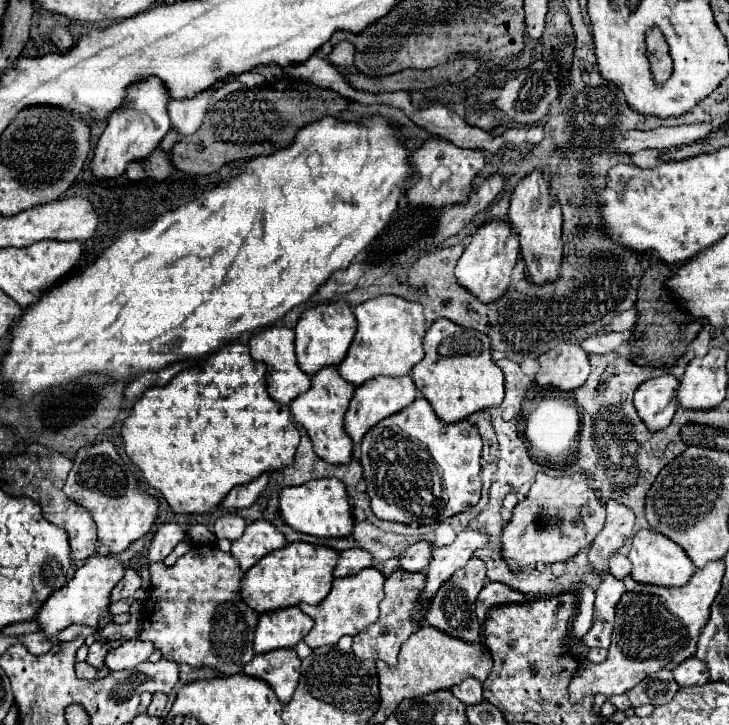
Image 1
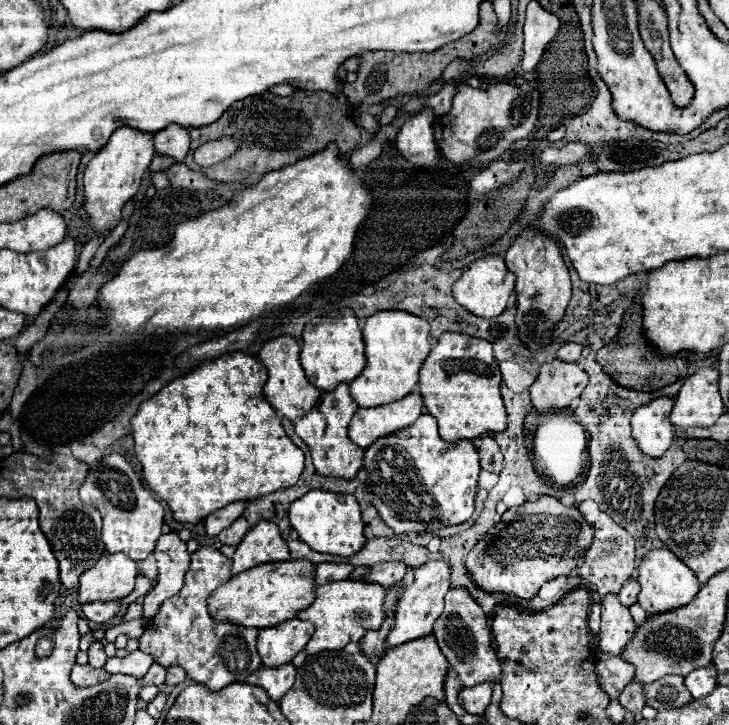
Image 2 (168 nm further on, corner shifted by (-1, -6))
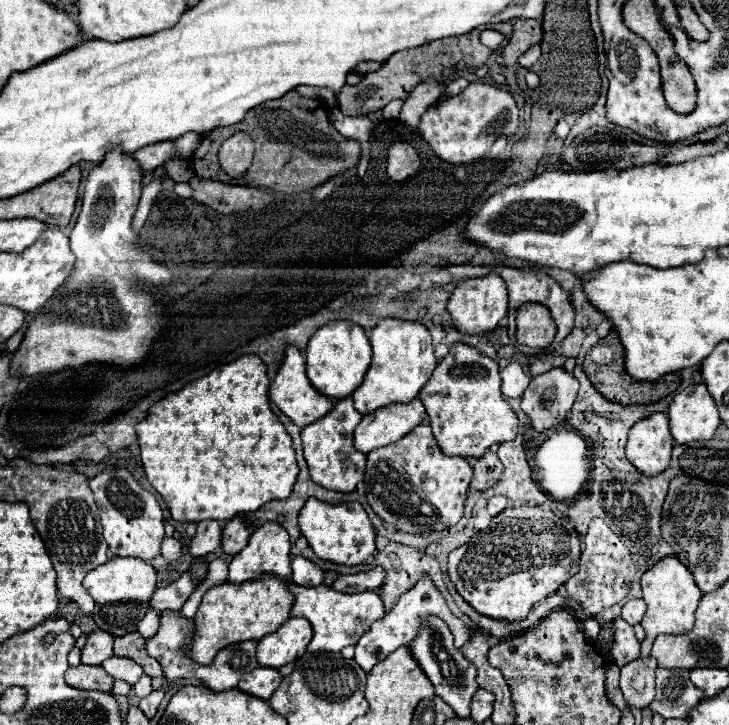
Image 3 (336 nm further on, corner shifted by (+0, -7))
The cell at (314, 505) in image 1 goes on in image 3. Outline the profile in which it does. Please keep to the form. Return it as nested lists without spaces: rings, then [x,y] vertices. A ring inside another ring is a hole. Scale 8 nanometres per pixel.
[[[315,498],[307,500],[303,512],[299,512],[299,528],[301,534],[307,538],[313,552],[327,562],[343,564],[343,566],[357,566],[363,564],[369,556],[375,554],[375,528],[359,502],[351,504],[323,504]]]

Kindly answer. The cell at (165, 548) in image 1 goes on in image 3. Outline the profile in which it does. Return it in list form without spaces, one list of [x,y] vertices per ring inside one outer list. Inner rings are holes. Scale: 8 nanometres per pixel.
[[[163,538],[163,544],[161,544],[161,556],[167,560],[167,562],[175,562],[181,558],[181,542],[177,538]]]

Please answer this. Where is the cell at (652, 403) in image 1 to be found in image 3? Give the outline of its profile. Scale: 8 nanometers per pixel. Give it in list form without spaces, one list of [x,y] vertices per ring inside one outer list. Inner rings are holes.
[[[651,414],[647,420],[635,424],[625,446],[627,460],[643,476],[657,476],[671,460],[671,434],[667,432],[667,416]]]

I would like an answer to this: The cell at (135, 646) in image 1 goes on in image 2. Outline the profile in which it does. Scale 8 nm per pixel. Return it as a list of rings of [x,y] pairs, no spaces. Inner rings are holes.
[[[136,649],[134,653],[126,655],[126,657],[112,657],[106,661],[106,671],[108,673],[128,673],[128,675],[136,675],[142,677],[146,675],[148,667],[154,663],[152,655]]]

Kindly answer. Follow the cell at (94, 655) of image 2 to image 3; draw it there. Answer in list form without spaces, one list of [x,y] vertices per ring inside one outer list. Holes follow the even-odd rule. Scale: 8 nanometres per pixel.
[[[93,630],[81,648],[81,662],[97,666],[113,656],[113,636],[103,630]]]

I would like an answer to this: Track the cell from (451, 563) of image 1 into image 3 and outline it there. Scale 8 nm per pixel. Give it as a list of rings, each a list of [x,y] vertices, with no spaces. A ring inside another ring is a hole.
[[[425,576],[423,580],[419,580],[419,584],[417,584],[415,588],[411,588],[411,592],[405,592],[405,594],[399,598],[397,606],[395,606],[389,614],[385,614],[381,620],[373,622],[371,628],[369,628],[369,632],[365,632],[365,634],[361,636],[361,640],[355,644],[355,662],[357,662],[365,672],[369,672],[375,664],[379,664],[381,660],[385,660],[385,658],[387,658],[391,652],[395,652],[399,646],[409,644],[409,642],[415,638],[415,632],[419,630],[419,622],[427,620],[427,616],[431,616],[431,614],[443,618],[449,626],[453,626],[453,624],[457,622],[457,618],[455,618],[455,616],[451,614],[451,610],[447,608],[447,604],[445,604],[441,592],[435,588],[435,584],[431,582],[431,578]]]

